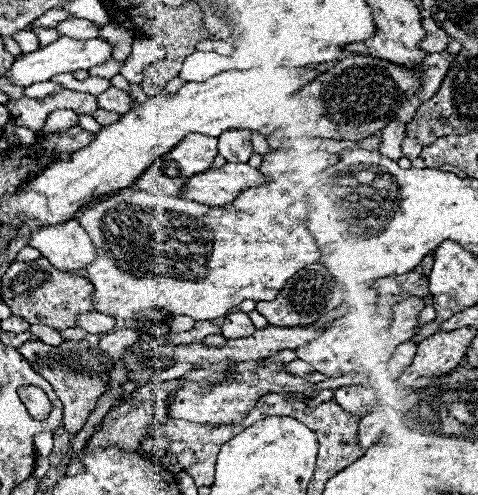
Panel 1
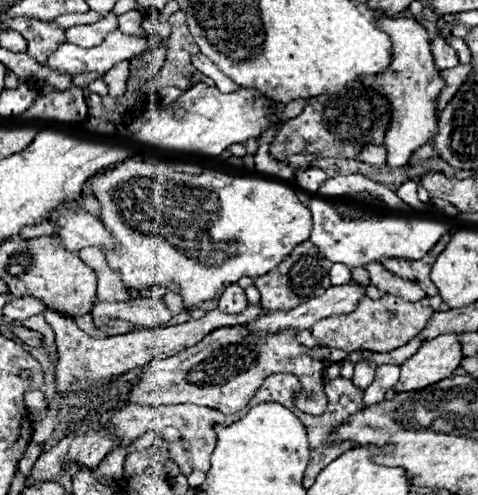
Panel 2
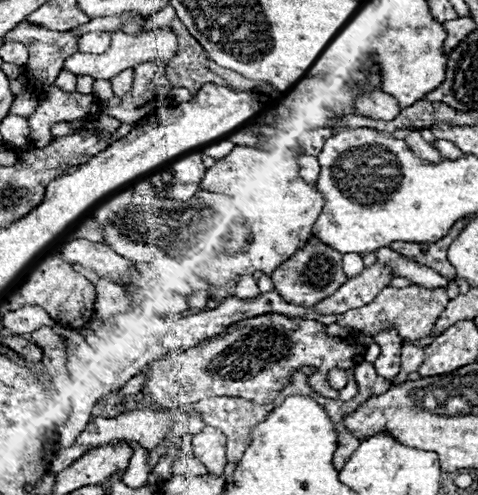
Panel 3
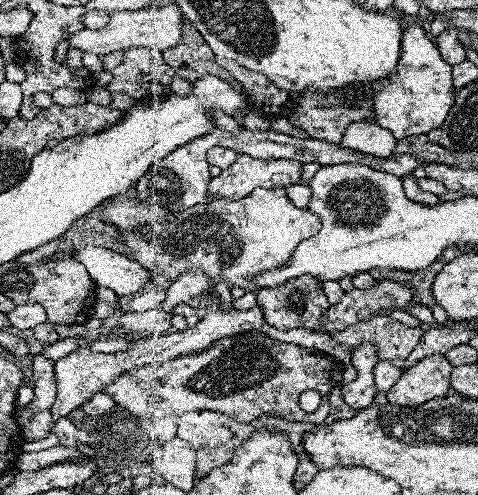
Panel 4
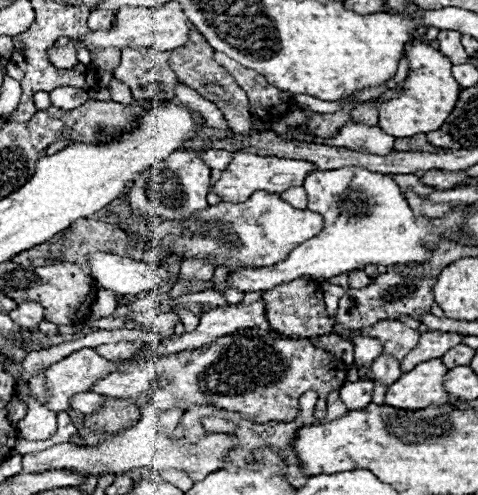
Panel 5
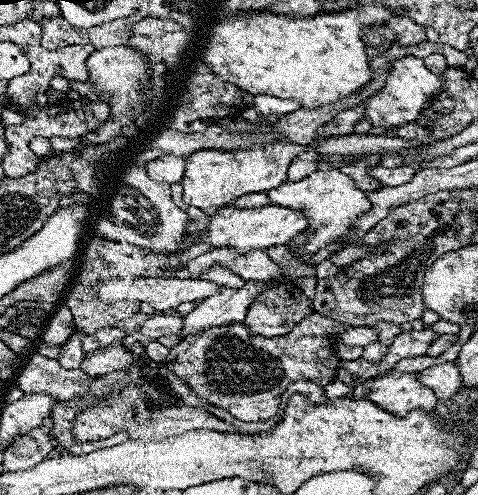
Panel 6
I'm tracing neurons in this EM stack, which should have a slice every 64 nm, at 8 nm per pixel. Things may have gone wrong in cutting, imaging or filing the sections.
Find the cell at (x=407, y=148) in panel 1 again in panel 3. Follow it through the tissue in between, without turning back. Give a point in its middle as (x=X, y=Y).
(x=431, y=153)

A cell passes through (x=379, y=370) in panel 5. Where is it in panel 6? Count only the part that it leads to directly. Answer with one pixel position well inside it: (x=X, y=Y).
(x=375, y=353)

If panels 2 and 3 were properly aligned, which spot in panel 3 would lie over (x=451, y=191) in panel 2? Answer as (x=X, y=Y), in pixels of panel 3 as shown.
(x=459, y=130)

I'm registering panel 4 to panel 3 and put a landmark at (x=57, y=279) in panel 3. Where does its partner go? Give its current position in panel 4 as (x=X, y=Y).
(x=60, y=280)

